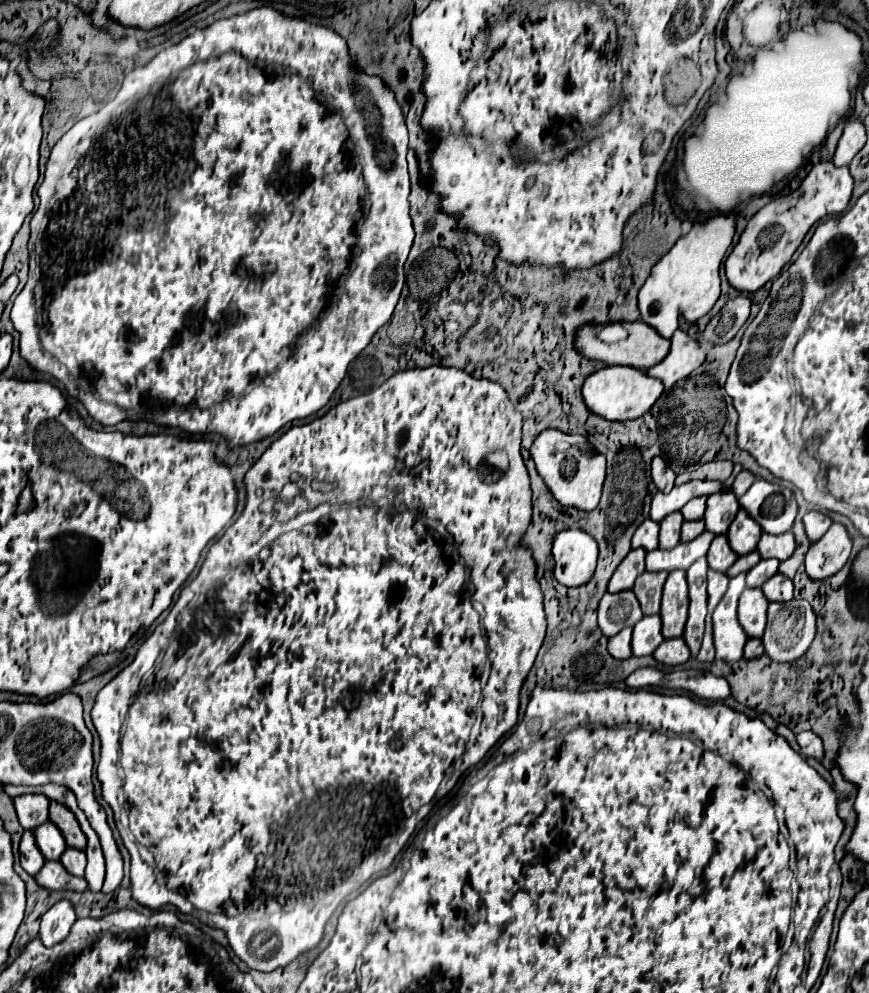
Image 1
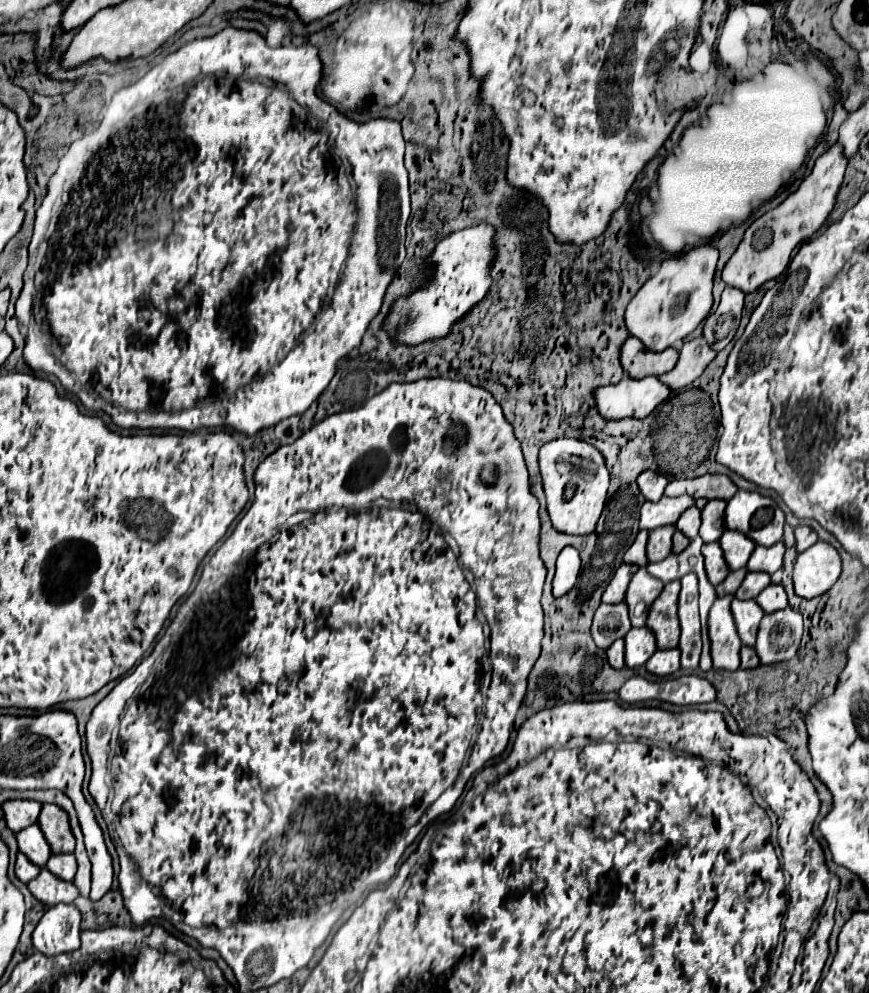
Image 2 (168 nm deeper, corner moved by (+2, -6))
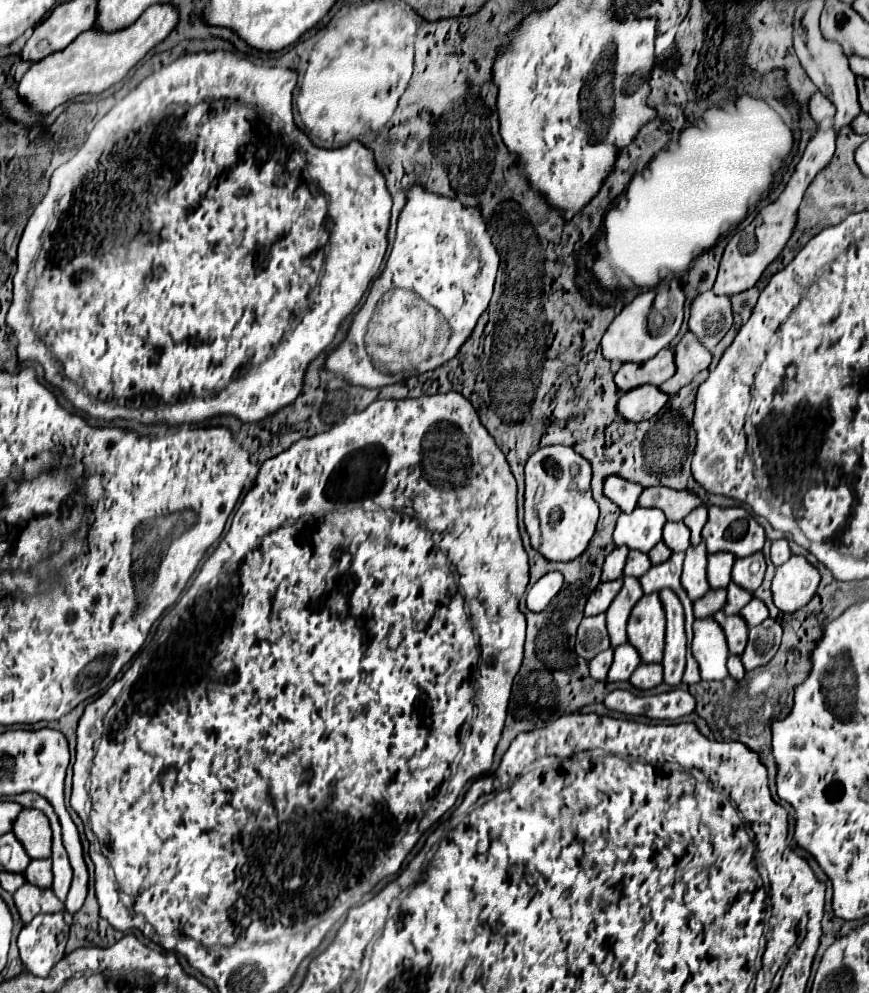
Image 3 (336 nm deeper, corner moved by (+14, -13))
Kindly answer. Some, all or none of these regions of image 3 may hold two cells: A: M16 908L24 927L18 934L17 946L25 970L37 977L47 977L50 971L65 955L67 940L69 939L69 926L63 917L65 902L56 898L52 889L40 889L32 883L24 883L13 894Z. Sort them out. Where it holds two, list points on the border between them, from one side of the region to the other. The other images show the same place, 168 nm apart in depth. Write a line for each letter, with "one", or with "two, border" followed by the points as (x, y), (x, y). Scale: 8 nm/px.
A: two, border (62, 912), (38, 913), (24, 924)

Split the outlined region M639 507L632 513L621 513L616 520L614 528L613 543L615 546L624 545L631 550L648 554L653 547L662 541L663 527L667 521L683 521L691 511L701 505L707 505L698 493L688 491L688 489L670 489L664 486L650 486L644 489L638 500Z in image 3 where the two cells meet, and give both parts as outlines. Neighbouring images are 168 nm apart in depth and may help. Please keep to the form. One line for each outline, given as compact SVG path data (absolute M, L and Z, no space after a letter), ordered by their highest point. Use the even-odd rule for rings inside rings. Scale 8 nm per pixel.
M650 486L644 489L638 500L639 507L657 507L664 512L667 521L683 521L691 511L707 505L698 493L688 489L670 489L664 486Z
M638 507L632 513L621 513L616 520L613 543L648 554L662 541L666 523L664 512L657 507Z

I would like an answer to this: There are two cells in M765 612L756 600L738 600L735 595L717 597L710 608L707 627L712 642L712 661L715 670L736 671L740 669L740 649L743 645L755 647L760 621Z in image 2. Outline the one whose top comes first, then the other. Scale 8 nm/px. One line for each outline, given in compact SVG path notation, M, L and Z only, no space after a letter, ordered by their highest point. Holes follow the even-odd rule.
M735 595L717 597L710 608L707 627L712 642L712 661L715 670L740 669L740 649L743 646L731 611Z
M735 597L731 602L731 611L743 645L755 647L760 621L765 612L758 606L755 599L738 600Z

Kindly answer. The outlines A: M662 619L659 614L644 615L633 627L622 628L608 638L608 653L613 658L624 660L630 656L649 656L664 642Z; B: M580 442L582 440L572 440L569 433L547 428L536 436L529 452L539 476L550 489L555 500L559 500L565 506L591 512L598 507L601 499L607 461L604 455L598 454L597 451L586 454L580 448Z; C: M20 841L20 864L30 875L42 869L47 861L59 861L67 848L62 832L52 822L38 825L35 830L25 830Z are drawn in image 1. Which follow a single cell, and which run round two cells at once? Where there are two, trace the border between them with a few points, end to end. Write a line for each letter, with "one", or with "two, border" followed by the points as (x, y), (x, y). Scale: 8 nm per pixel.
A: two, border (633, 627), (631, 633), (631, 651), (633, 654)
B: one
C: two, border (33, 831), (35, 844), (47, 860)

